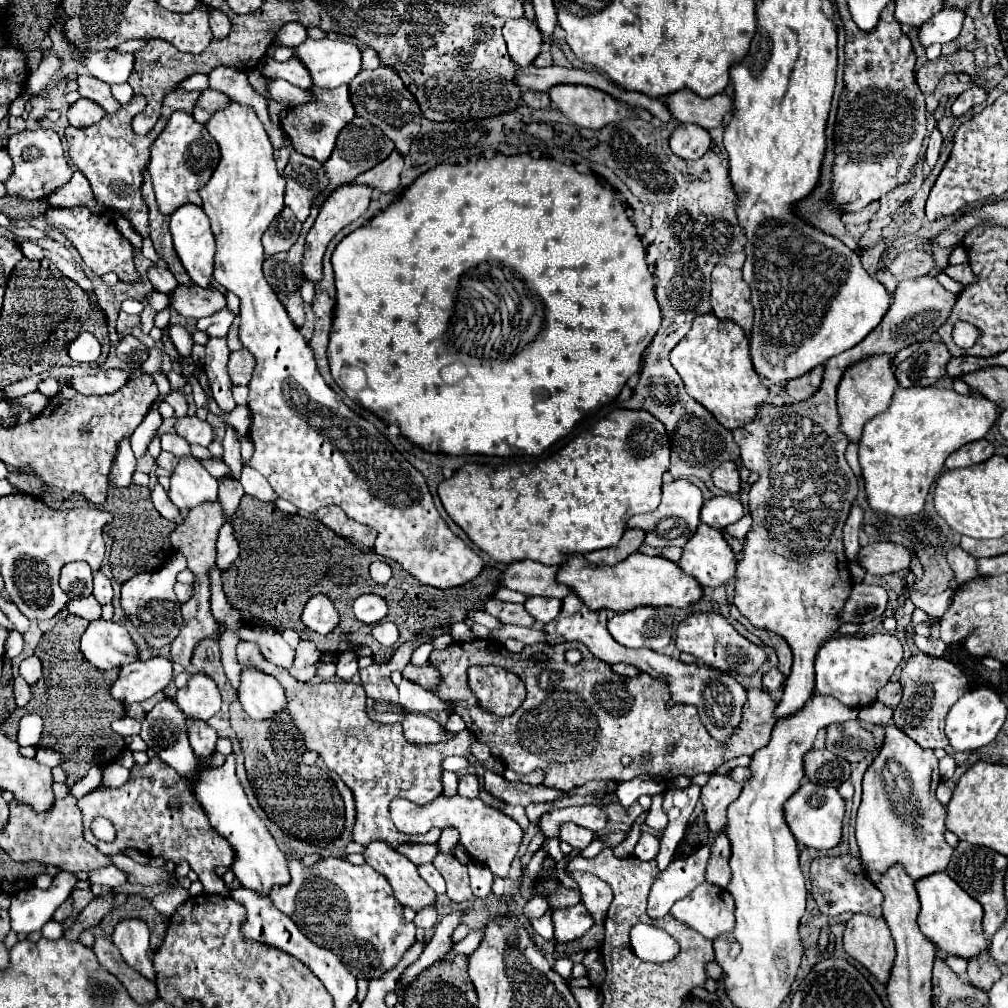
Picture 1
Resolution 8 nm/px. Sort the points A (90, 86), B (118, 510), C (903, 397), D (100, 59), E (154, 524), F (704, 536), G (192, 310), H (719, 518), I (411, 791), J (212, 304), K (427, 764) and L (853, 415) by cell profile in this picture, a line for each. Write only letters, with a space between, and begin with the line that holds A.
A
B E
C
D
F
G J
H
I K
L

